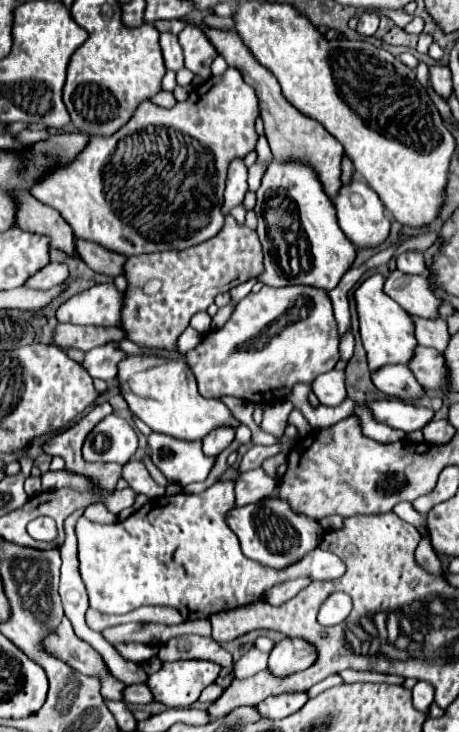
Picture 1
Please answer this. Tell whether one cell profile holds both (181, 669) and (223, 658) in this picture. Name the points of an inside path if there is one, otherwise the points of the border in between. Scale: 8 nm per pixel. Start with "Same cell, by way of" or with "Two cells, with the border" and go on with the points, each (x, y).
Two cells, with the border (163, 663), (174, 662), (175, 660), (199, 659), (210, 660), (211, 662), (217, 663), (219, 664), (219, 666), (222, 667)

